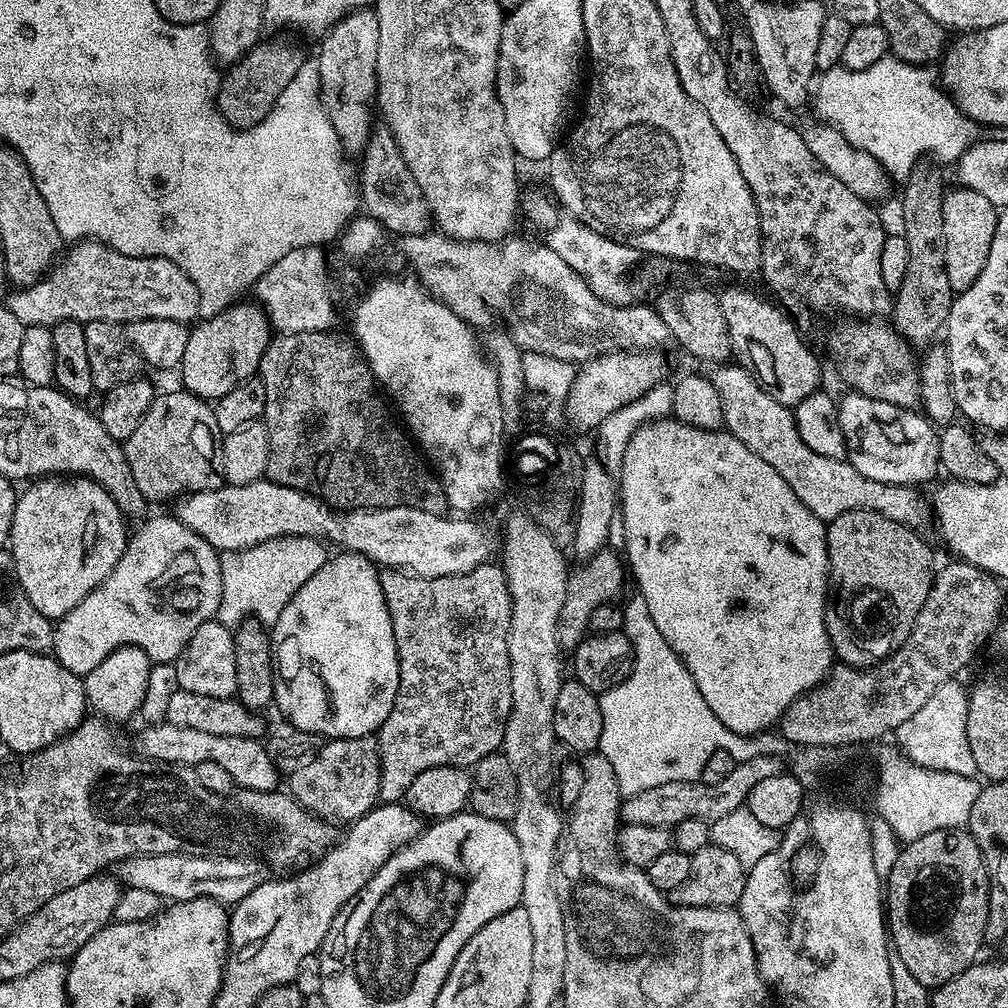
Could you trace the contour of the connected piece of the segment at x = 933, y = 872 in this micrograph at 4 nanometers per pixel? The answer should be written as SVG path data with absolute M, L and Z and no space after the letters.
M964 828L940 829L933 833L925 834L917 841L910 841L901 847L898 858L894 862L894 870L886 878L886 932L890 937L891 947L898 958L909 968L910 974L922 982L922 986L929 990L941 988L946 982L950 982L958 974L962 974L974 963L977 963L980 947L986 944L984 931L986 930L986 914L988 913L988 868L984 865L982 854L974 842L974 838Z

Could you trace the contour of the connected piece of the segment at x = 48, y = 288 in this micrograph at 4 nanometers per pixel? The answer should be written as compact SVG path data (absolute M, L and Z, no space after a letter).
M81 240L69 248L72 249L63 253L62 262L57 263L44 279L29 288L16 288L13 296L6 300L10 314L14 314L18 322L26 326L51 326L63 320L73 320L82 325L90 322L114 322L127 326L136 320L166 318L170 322L191 325L200 316L200 295L194 282L190 282L187 274L165 256L118 254L118 250L96 240Z

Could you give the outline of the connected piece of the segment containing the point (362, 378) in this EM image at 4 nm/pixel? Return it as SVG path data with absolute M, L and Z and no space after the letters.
M331 331L290 334L289 336L280 334L268 343L266 354L262 354L258 378L264 383L264 389L266 390L266 402L264 403L262 423L268 428L269 432L267 479L282 485L283 488L293 488L299 492L307 492L309 496L316 496L337 510L410 506L418 510L426 510L427 512L443 513L445 509L448 508L448 499L444 493L444 487L440 485L439 479L430 471L429 465L425 463L421 453L414 447L409 433L398 423L393 409L389 407L385 397L378 391L377 382L372 376L371 370L368 368L368 363L365 362L363 356L361 356L359 347L357 347L351 339L348 339L349 341L339 340L338 337L332 335L333 333Z

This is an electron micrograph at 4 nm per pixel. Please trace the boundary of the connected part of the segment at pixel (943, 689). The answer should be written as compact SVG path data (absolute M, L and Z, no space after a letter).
M956 678L942 682L942 686L938 686L930 698L926 698L926 706L922 706L918 714L910 714L910 718L896 728L894 739L900 752L919 767L975 777L974 754L970 754L970 742L966 738L968 692L960 682Z

